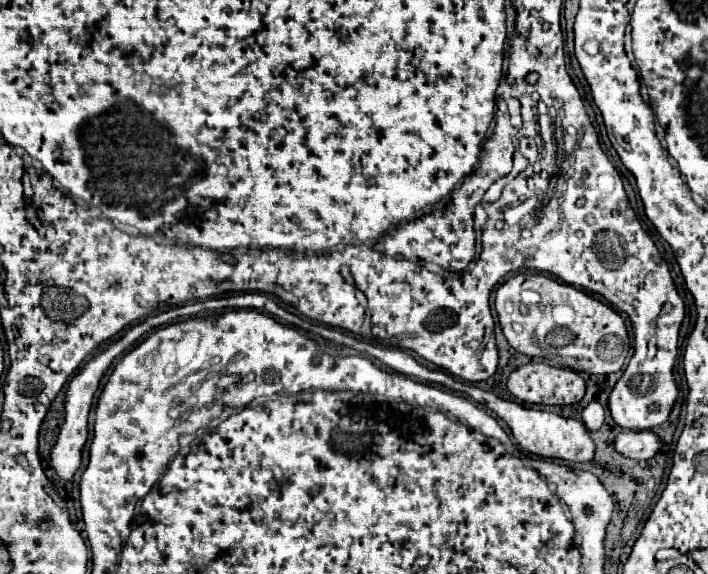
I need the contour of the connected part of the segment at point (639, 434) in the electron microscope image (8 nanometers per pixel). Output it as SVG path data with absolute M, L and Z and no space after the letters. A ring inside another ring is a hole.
M623 431L615 439L615 447L629 459L647 461L661 451L663 441L653 431Z

